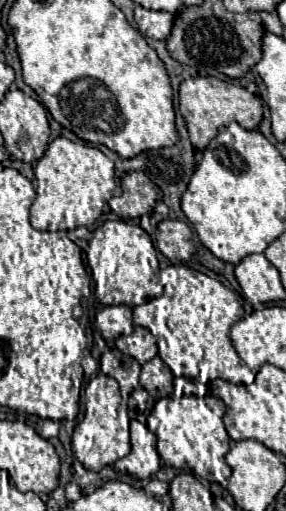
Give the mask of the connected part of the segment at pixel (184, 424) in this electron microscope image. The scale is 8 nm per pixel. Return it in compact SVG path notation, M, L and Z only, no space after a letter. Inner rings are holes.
M184 396L184 398L162 398L154 404L154 410L148 416L148 428L158 438L158 454L160 458L178 470L184 470L184 464L192 474L228 486L228 478L232 474L224 456L230 450L230 436L224 428L224 412L226 406L216 396Z

